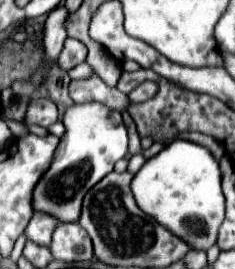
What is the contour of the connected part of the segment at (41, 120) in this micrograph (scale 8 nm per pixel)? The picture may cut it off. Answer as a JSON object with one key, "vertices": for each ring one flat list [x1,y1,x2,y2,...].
{"vertices":[[36,99,28,105,28,111,26,111,26,119,24,123,26,125,40,125,40,127,50,127,58,117,58,109,54,105,52,99]]}

